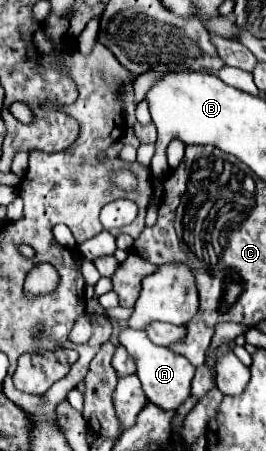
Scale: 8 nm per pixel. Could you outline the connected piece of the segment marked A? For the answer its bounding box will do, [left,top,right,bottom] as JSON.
[119,327,195,411]

